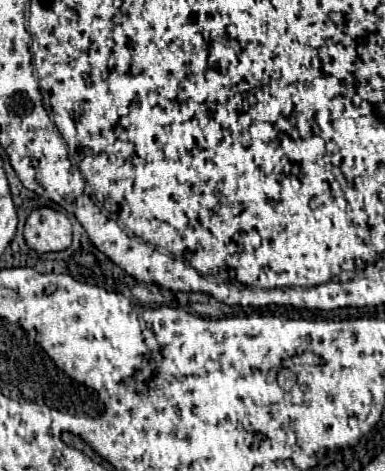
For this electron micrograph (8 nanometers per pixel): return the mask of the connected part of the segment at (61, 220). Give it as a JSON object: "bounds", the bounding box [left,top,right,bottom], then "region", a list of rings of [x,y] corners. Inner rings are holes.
{"bounds":[23,208,71,252],"region":[[[39,208],[29,214],[23,236],[35,252],[59,252],[71,244],[71,222],[63,212]]]}

